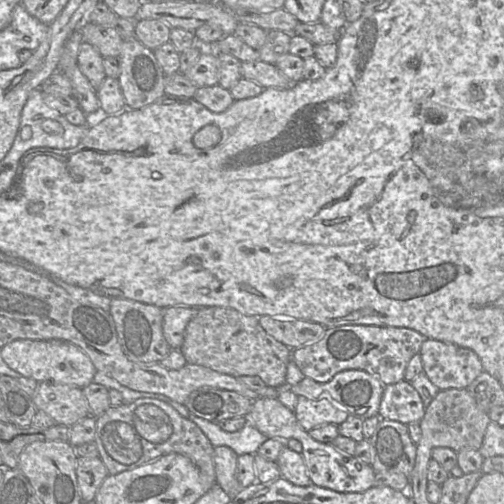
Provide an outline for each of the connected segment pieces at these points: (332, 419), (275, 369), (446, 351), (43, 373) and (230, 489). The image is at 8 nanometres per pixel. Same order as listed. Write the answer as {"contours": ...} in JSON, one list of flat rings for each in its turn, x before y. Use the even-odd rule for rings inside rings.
{"contours":[[[303,395,298,396,294,414,305,431,325,424,339,425,349,414,342,408,334,406,327,399,311,400]],[[228,307,197,308,187,324,179,350,189,364,234,377,258,376,267,386,279,387,286,383,292,349,269,335,260,325,258,317]],[[425,339,419,354,423,373,440,390,467,389,484,371,478,355,457,344]],[[14,340,1,348,1,356,13,370,37,382,56,382,81,389,93,382,97,372,90,358,76,345,61,340]],[[227,446,214,447,213,461,216,473,216,483,232,499,238,495,243,487,237,479,238,455]]]}

